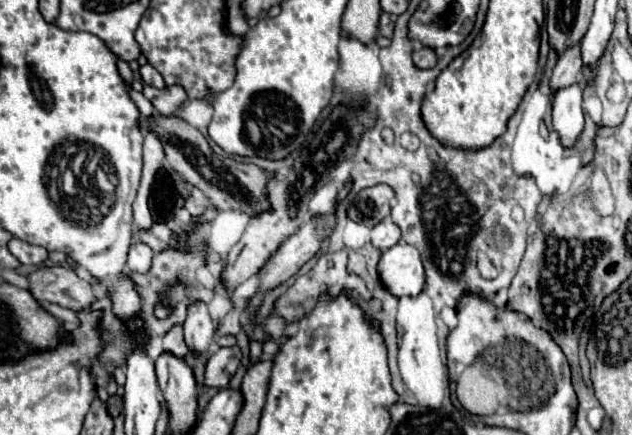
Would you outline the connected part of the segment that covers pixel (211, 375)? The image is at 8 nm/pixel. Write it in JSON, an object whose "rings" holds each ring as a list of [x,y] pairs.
{"rings":[[[233,345],[233,347],[221,347],[209,361],[205,367],[205,385],[207,387],[215,387],[215,389],[223,389],[229,385],[231,377],[235,375],[239,363],[241,363],[241,347]]]}

